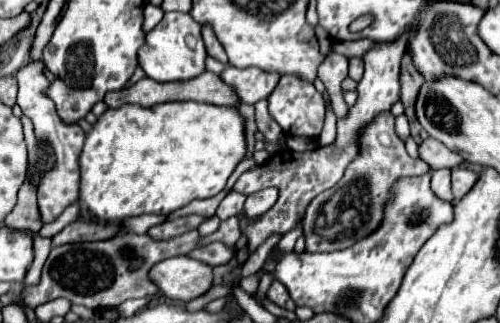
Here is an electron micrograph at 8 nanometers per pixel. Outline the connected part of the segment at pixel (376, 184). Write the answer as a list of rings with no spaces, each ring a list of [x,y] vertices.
[[[391,112],[379,114],[379,118],[363,130],[363,138],[359,138],[359,158],[347,166],[343,178],[331,190],[315,196],[311,206],[307,206],[307,214],[303,218],[307,252],[345,250],[367,234],[373,234],[379,222],[383,222],[383,210],[391,198],[393,182],[403,176],[419,176],[427,172],[429,166],[423,160],[413,160],[407,154],[403,142],[395,134],[393,120],[395,116]]]

